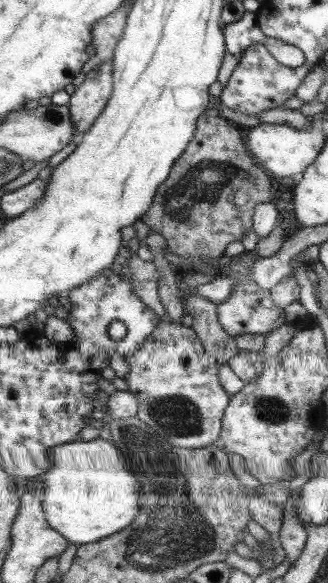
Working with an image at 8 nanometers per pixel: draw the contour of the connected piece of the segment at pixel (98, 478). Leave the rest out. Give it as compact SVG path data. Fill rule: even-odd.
M94 437L89 441L70 441L63 445L54 446L49 449L48 458L51 458L49 462L48 470L44 470L44 474L40 474L40 477L45 482L45 488L43 489L43 499L42 508L45 514L46 522L53 528L60 536L64 537L67 542L78 545L87 545L88 543L93 543L100 541L107 536L114 533L119 533L122 529L127 528L130 522L136 518L136 512L138 512L138 504L140 494L140 484L138 484L139 479L135 477L127 466L126 459L119 452L119 447L115 445L112 441L106 441L106 439L101 439L100 437Z

